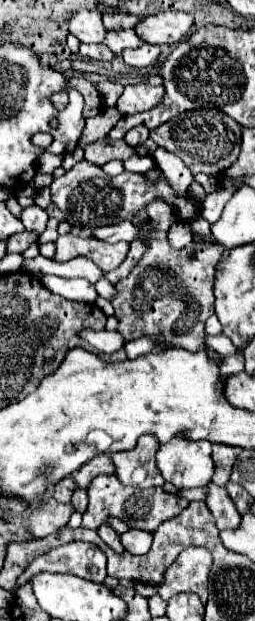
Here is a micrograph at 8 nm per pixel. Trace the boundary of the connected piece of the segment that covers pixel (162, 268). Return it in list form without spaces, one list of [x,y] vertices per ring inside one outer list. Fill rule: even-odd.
[[[156,200],[148,208],[152,228],[142,232],[138,238],[148,242],[148,248],[140,262],[132,268],[128,278],[116,284],[118,296],[112,300],[118,318],[118,332],[124,340],[136,340],[138,336],[150,336],[154,340],[162,340],[168,346],[188,348],[192,352],[204,350],[204,322],[214,314],[214,268],[224,254],[220,244],[198,246],[190,244],[186,248],[174,250],[168,244],[166,232],[172,226],[174,216],[170,216],[170,208]],[[180,292],[188,292],[188,298]]]

